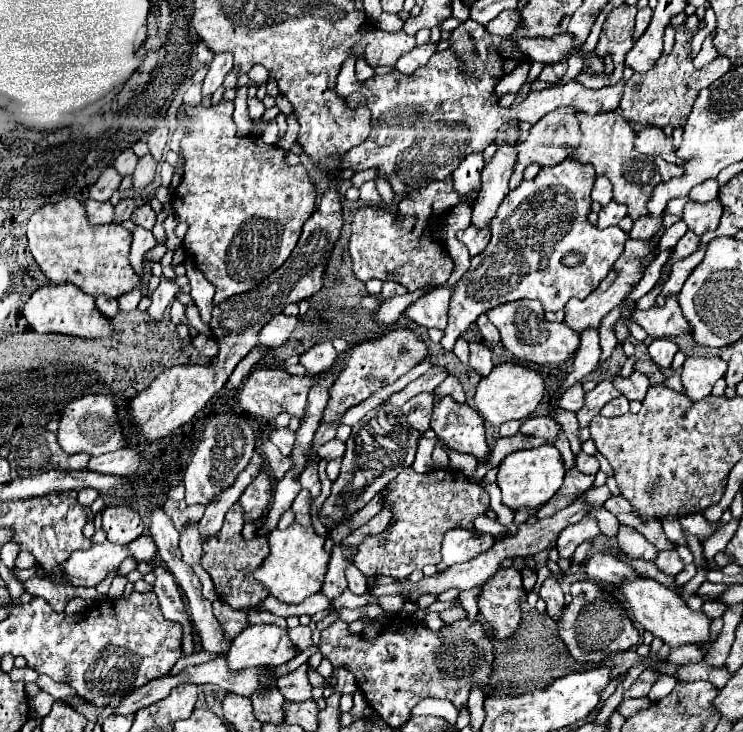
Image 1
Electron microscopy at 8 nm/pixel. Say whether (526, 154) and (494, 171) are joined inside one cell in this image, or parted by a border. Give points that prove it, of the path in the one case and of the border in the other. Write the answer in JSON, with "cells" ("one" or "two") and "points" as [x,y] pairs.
{"cells":"two","points":[[510,190],[509,180],[512,176],[513,166],[516,164],[517,157],[515,145],[516,141],[518,141],[519,139]]}

